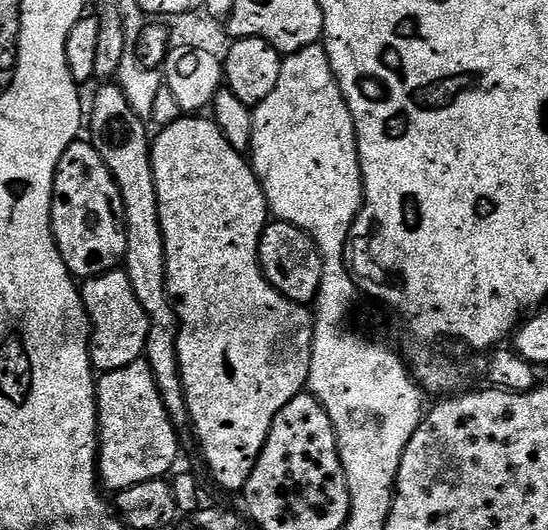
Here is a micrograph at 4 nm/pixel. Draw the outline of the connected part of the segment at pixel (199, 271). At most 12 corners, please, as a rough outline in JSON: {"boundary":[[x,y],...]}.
{"boundary":[[208,116],[151,143],[208,474],[243,491],[314,314],[260,270],[268,202]]}

